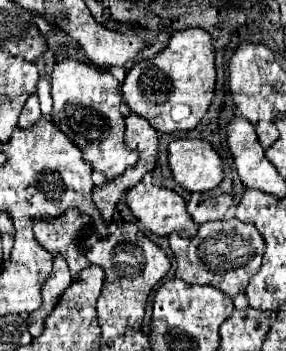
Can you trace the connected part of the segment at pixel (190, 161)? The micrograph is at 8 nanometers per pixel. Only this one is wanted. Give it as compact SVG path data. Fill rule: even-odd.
M206 140L172 141L169 166L175 182L189 192L209 192L225 176L219 154Z

